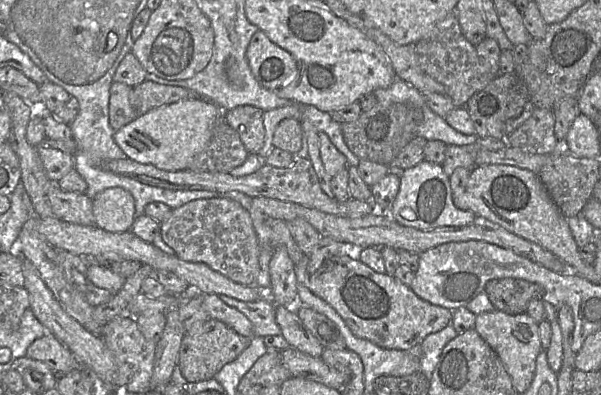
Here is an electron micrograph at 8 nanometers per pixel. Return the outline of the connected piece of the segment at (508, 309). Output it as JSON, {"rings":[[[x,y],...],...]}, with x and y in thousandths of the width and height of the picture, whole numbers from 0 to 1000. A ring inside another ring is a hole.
{"rings":[[[854,704],[814,711],[805,742],[827,785],[852,797],[875,792],[887,759],[910,757],[910,742],[902,724]]]}

